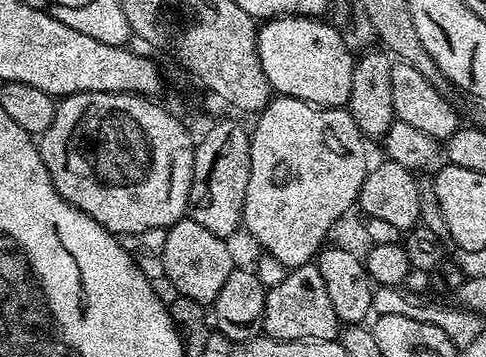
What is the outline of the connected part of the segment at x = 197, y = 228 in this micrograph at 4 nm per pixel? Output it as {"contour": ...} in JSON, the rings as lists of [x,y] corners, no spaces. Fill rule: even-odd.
{"contour":[[[184,219],[173,223],[165,235],[165,271],[166,284],[175,288],[174,292],[180,297],[188,297],[205,307],[210,306],[229,279],[233,268],[231,249],[226,240],[213,231],[205,231],[201,223]]]}

